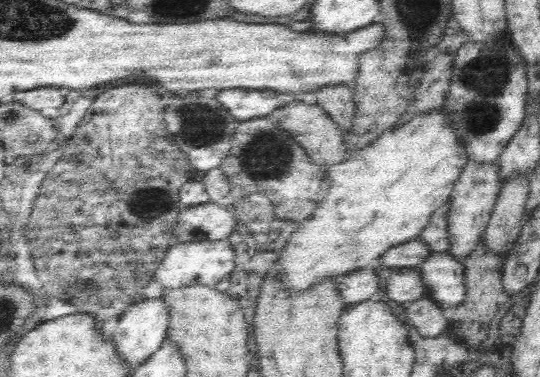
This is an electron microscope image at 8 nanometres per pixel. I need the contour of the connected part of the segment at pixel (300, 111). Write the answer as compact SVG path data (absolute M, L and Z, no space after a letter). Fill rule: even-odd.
M292 101L288 104L289 106L279 108L285 114L285 116L281 116L279 125L283 130L287 130L289 134L293 135L293 139L307 152L311 162L319 164L319 166L335 166L335 164L341 164L347 159L344 135L337 128L337 124L319 106L309 108L307 104L299 101Z

